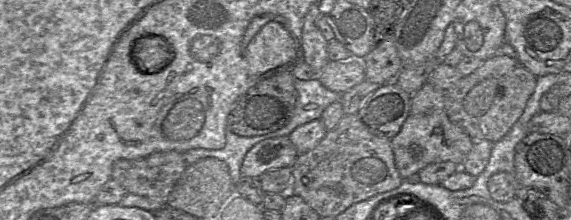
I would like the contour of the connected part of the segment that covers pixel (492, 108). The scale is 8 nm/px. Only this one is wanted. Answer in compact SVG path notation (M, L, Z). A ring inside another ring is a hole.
M496 54L444 91L444 111L473 141L498 142L522 115L536 83L537 77L516 57Z

